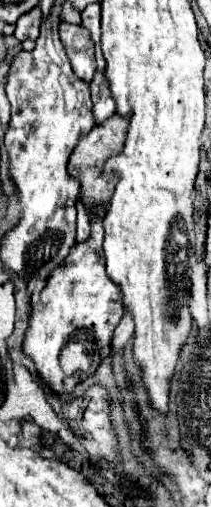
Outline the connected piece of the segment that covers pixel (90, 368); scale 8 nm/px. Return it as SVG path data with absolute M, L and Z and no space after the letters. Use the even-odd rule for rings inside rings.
M98 210L90 219L92 233L88 241L76 243L70 251L70 257L48 279L44 291L40 293L40 301L32 305L30 325L24 339L24 351L32 357L36 363L40 379L52 387L56 393L72 393L74 387L90 377L96 367L100 365L100 349L110 345L114 327L124 315L122 309L122 293L118 293L118 285L106 277L105 258L103 252L105 214ZM72 345L82 353L82 361L78 363L78 369L66 371L66 367L60 361L60 355L64 349L72 349Z

